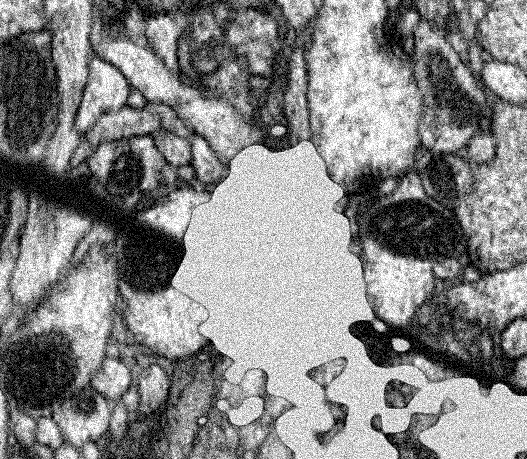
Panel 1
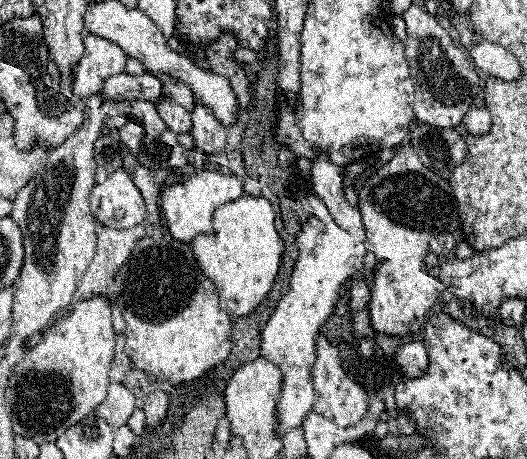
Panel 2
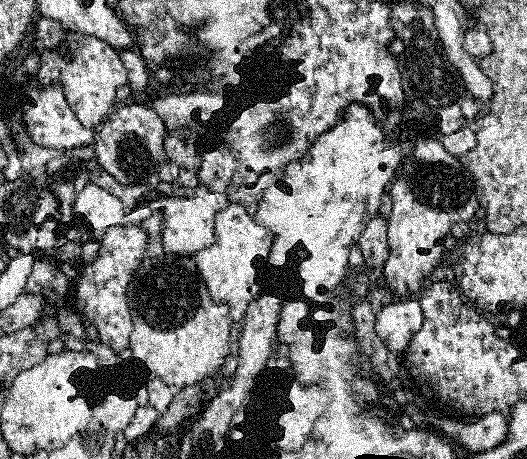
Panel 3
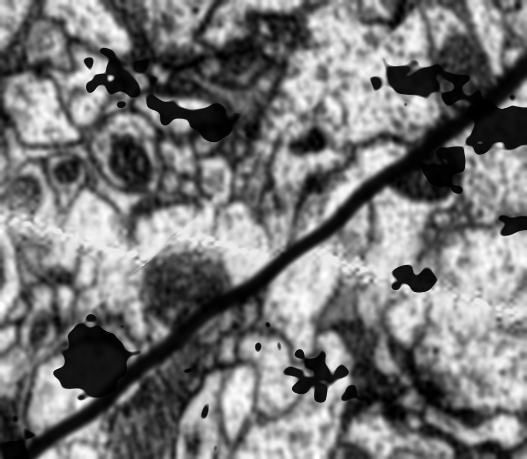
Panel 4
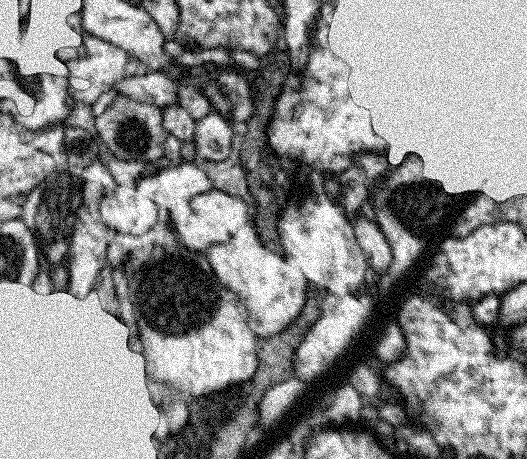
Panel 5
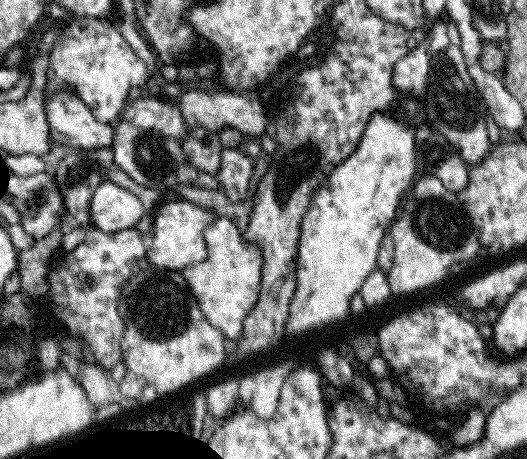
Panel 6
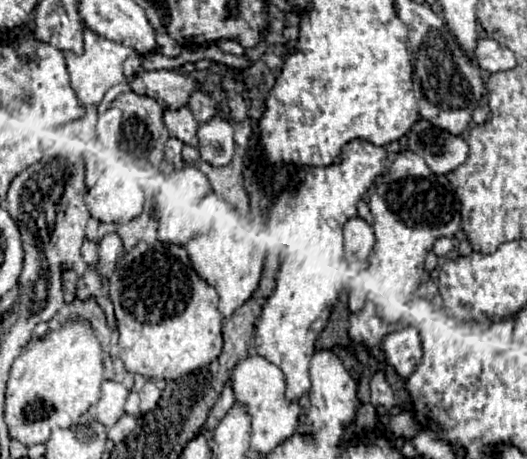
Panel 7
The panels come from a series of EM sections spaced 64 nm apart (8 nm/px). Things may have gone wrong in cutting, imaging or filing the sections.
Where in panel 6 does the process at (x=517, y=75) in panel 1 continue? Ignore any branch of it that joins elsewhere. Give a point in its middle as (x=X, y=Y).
(x=494, y=60)

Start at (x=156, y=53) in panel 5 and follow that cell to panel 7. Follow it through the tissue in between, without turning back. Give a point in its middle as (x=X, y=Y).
(x=106, y=12)

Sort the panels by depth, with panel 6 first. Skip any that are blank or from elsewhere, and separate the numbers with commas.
6, 3, 4, 7, 5, 2, 1

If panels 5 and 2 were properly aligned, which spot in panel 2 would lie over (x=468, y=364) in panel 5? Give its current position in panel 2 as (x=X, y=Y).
(x=477, y=372)

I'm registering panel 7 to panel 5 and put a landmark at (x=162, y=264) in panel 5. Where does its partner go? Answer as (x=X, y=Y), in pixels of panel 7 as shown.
(x=143, y=254)

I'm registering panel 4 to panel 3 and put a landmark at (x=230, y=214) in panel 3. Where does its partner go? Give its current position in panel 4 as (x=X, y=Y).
(x=230, y=211)

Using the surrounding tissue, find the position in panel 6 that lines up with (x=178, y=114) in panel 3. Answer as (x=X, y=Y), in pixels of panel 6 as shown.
(x=195, y=112)

